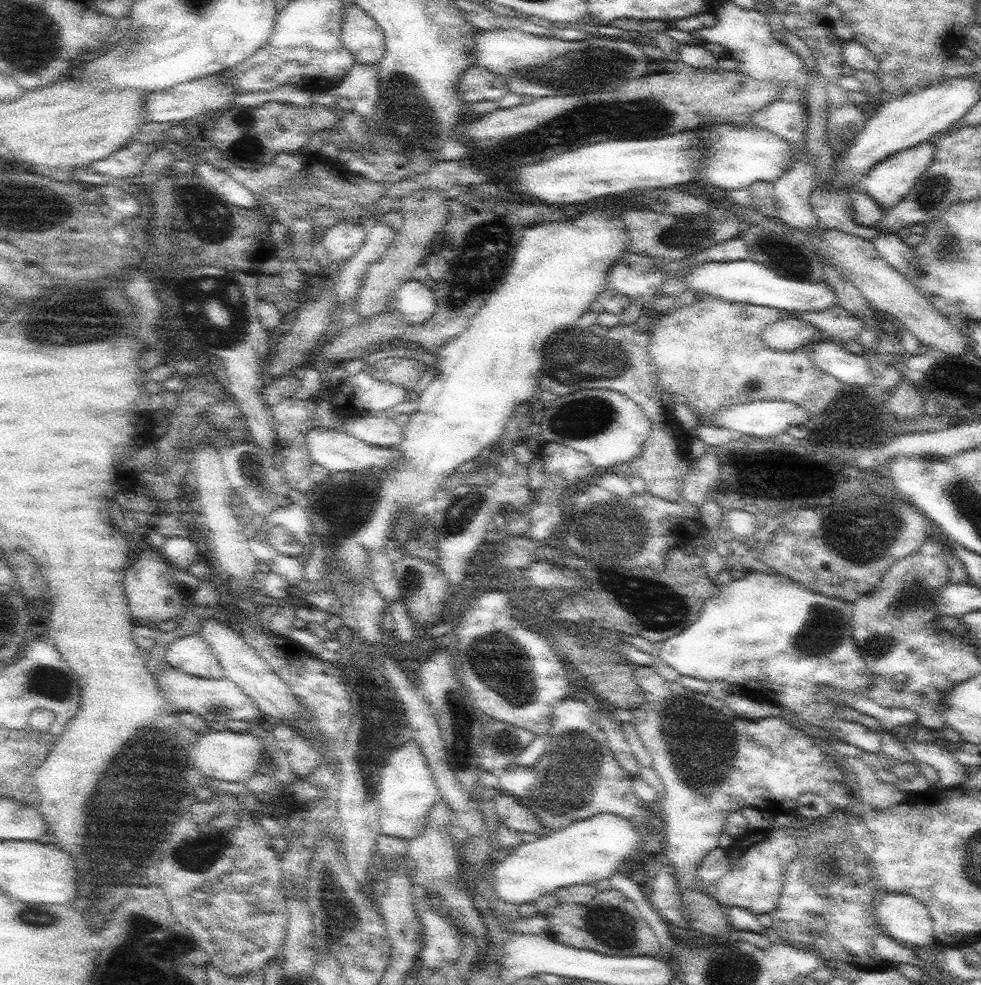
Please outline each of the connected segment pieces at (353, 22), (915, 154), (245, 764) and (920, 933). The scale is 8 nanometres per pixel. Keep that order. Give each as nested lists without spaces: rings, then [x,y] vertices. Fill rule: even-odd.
[[[355,3],[345,6],[341,40],[354,55],[355,64],[379,64],[384,58],[383,29]]]
[[[929,140],[922,144],[918,144],[916,147],[908,148],[907,150],[896,152],[893,156],[882,160],[880,164],[876,164],[866,179],[862,180],[862,185],[866,194],[876,200],[876,203],[888,212],[893,206],[896,206],[910,189],[918,182],[918,179],[932,164],[934,156],[936,155],[937,147],[935,146],[935,140]]]
[[[214,728],[204,735],[197,735],[192,745],[188,746],[188,758],[192,760],[194,768],[206,776],[230,783],[248,784],[252,776],[256,775],[260,767],[260,757],[266,751],[266,744],[262,738],[250,732],[234,732],[228,728]]]
[[[906,892],[881,894],[876,904],[876,916],[894,940],[912,947],[936,943],[933,916],[916,896]]]

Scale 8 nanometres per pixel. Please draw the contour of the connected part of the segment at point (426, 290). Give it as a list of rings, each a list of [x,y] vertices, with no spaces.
[[[414,278],[398,289],[395,295],[398,300],[398,310],[406,324],[420,326],[436,312],[437,299],[434,292],[435,289]]]

